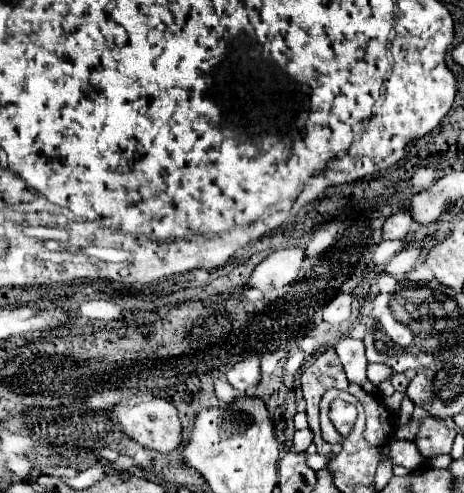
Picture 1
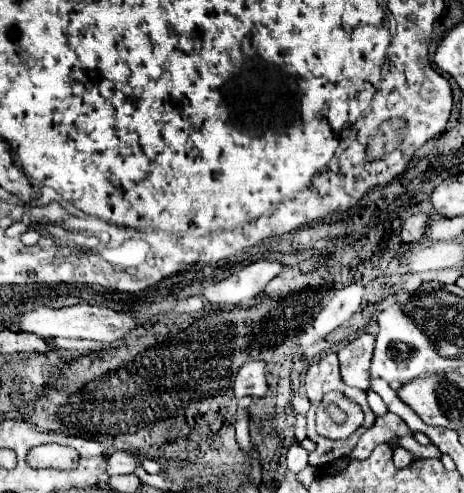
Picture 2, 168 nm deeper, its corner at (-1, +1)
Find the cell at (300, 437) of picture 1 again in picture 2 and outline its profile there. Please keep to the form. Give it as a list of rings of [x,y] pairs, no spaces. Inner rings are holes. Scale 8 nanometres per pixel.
[[[293,444],[293,446],[289,448],[289,452],[287,452],[287,468],[289,468],[293,474],[297,474],[297,472],[305,470],[307,464],[309,464],[309,462],[307,462],[307,450],[303,450],[301,446]]]

